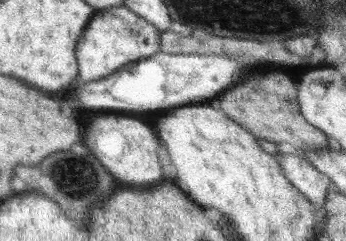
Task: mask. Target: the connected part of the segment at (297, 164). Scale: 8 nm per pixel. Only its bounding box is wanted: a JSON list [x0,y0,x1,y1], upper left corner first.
[280,152,330,208]

